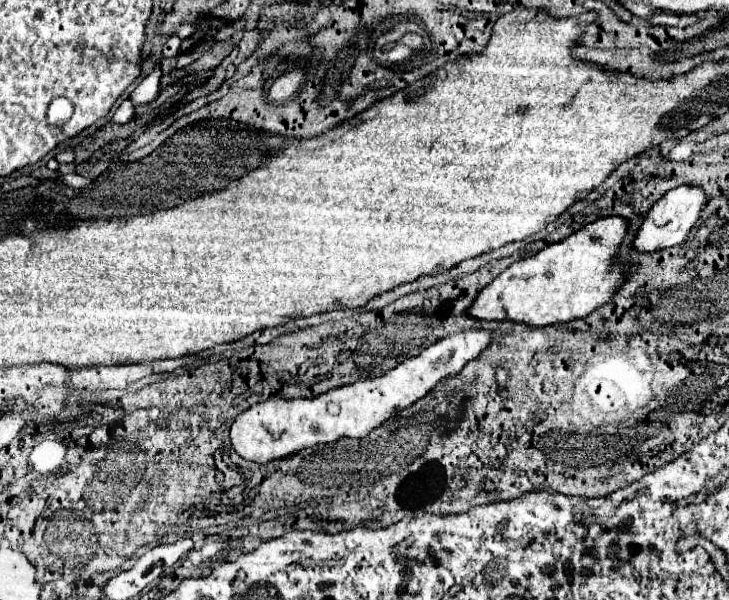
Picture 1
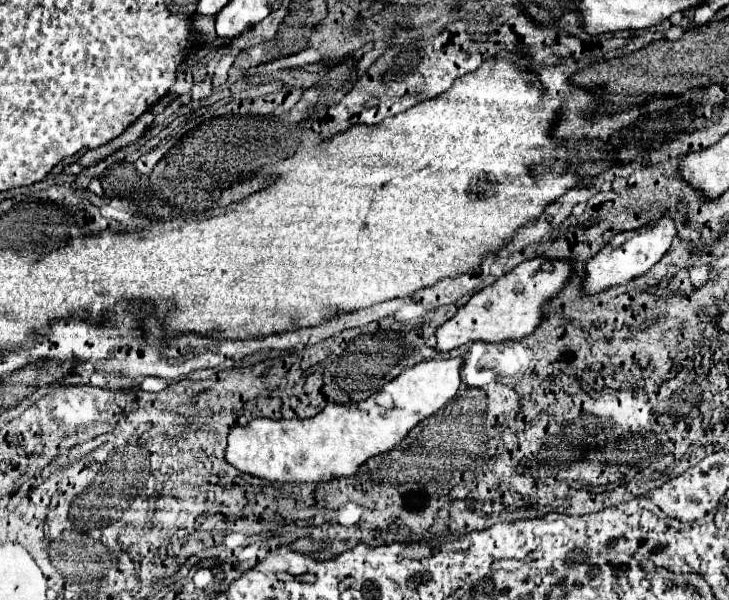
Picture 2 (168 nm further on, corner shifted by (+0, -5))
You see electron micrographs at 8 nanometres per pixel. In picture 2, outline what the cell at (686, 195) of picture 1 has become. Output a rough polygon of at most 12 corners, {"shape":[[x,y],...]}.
{"shape":[[663,217],[585,261],[583,295],[647,273],[675,241]]}

